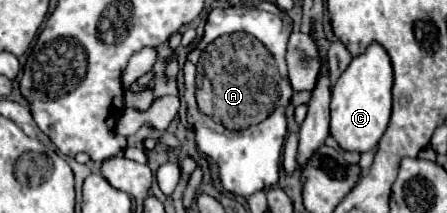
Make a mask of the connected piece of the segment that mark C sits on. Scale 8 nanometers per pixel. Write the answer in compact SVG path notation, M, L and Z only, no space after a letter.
M373 41L365 53L353 57L349 67L331 89L331 135L337 139L343 151L365 153L379 143L391 117L391 87L391 59L383 45Z

